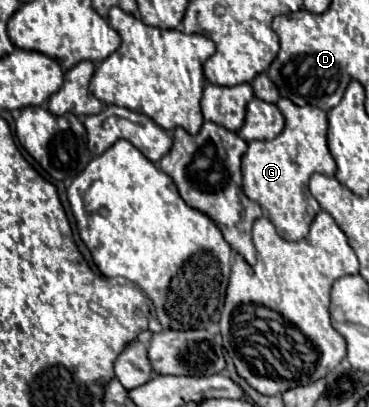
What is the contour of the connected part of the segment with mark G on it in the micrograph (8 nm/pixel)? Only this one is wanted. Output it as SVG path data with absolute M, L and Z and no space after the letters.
M280 99L276 105L286 119L286 127L272 141L248 143L248 151L242 157L244 193L252 201L256 201L264 211L268 211L268 219L274 223L280 237L284 237L286 241L300 241L308 235L310 223L320 213L320 205L310 195L308 179L314 173L336 173L336 163L326 143L328 115L326 111L312 105L292 105L292 101L288 99Z

